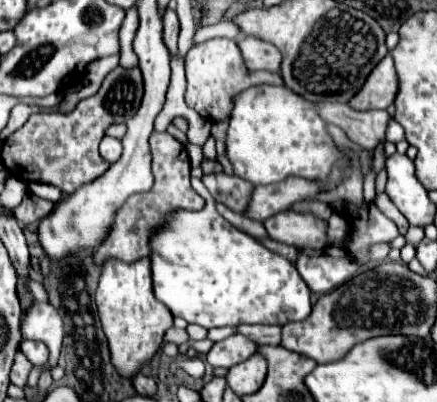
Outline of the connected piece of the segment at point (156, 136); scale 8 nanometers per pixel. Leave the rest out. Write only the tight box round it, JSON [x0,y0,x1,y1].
[93,131,205,265]

